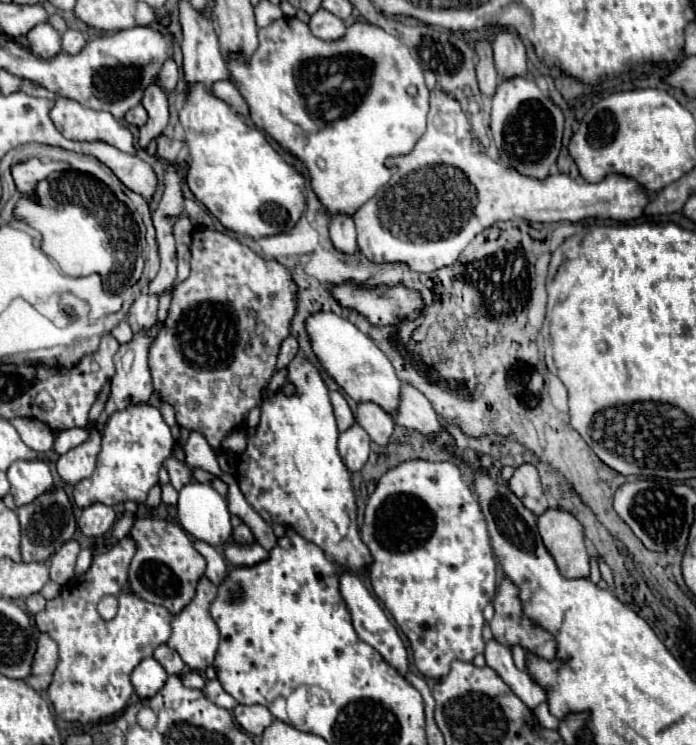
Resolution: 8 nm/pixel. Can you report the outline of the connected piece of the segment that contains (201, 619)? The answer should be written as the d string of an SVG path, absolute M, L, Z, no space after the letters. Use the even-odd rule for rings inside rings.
M201 576L199 584L197 584L195 598L179 614L173 616L173 620L171 620L173 632L171 632L171 638L167 642L171 648L175 648L179 652L179 656L183 658L183 662L189 668L201 670L201 672L205 672L205 668L213 664L213 658L215 658L215 652L217 652L217 644L219 644L217 624L209 616L209 604L213 602L215 594L217 594L217 586L207 576Z

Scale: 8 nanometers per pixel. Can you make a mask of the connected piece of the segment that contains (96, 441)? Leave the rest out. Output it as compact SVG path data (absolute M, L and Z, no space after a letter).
M93 430L85 444L61 454L57 460L57 472L63 478L63 482L75 486L79 480L89 478L95 470L99 450L101 450L101 436L97 436L97 430Z

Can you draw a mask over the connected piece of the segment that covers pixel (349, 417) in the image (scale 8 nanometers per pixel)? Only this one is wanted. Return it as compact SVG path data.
M337 390L331 392L331 404L333 404L333 410L335 410L335 418L337 418L339 432L345 432L345 430L355 422L353 412L351 412L347 400L345 400Z

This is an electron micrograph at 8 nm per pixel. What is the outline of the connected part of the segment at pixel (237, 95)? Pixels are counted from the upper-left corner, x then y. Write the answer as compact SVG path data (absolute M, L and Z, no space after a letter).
M219 80L217 84L213 84L213 94L221 100L225 100L231 108L235 108L241 116L249 118L249 106L245 102L245 98L241 96L241 92L237 90L237 86L233 82L223 82Z

